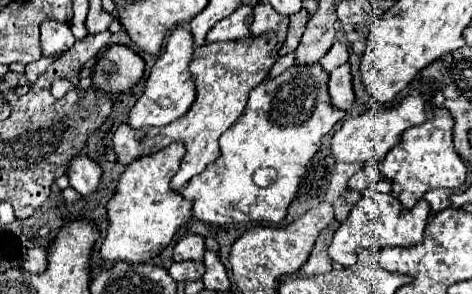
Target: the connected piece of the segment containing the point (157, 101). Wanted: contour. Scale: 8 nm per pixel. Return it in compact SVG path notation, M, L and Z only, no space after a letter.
M177 26L167 40L165 52L153 64L151 74L145 82L145 92L133 106L129 114L131 128L145 128L145 126L167 126L173 120L181 118L195 100L195 78L189 72L189 62L193 60L193 34L185 26Z

